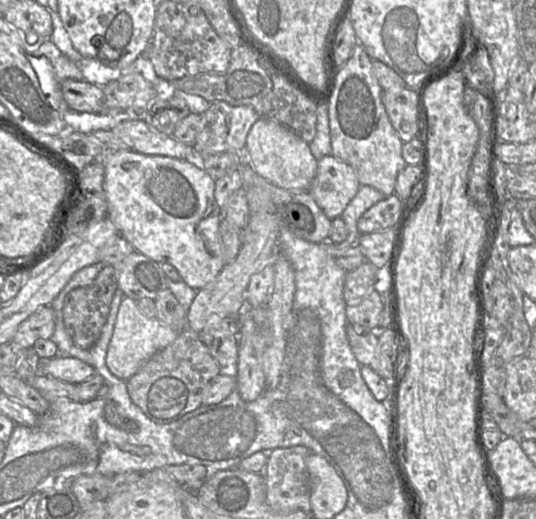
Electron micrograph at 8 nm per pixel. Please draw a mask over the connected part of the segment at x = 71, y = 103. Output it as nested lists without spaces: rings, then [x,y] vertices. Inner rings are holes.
[[[84,80],[61,81],[61,93],[68,108],[78,112],[99,113],[103,110],[103,87]]]

